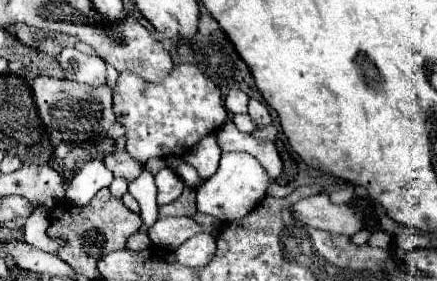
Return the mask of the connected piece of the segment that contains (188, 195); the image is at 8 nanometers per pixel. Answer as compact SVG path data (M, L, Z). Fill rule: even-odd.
M186 187L186 191L182 193L180 199L176 199L176 203L160 207L160 215L186 215L186 217L192 217L194 213L196 213L196 191L190 189L190 187Z

